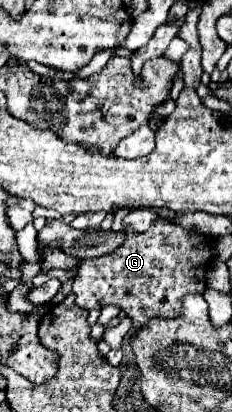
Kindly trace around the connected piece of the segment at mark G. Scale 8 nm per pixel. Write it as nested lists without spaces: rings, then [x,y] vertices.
[[[158,217],[144,233],[128,225],[124,227],[124,243],[116,251],[80,261],[72,281],[76,305],[86,311],[118,305],[132,321],[134,329],[142,329],[154,317],[176,319],[182,313],[184,295],[206,291],[206,273],[214,257],[216,249],[212,235],[186,231],[168,217]]]

